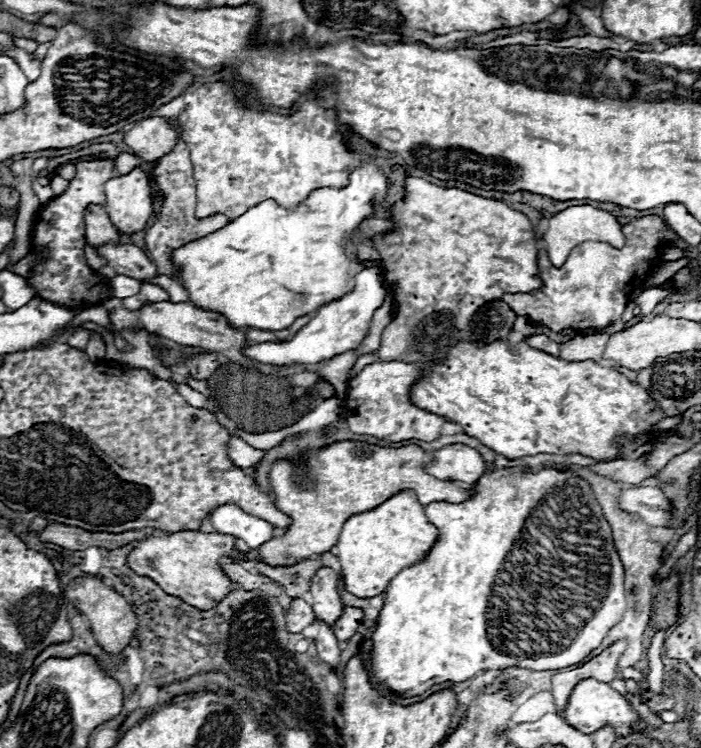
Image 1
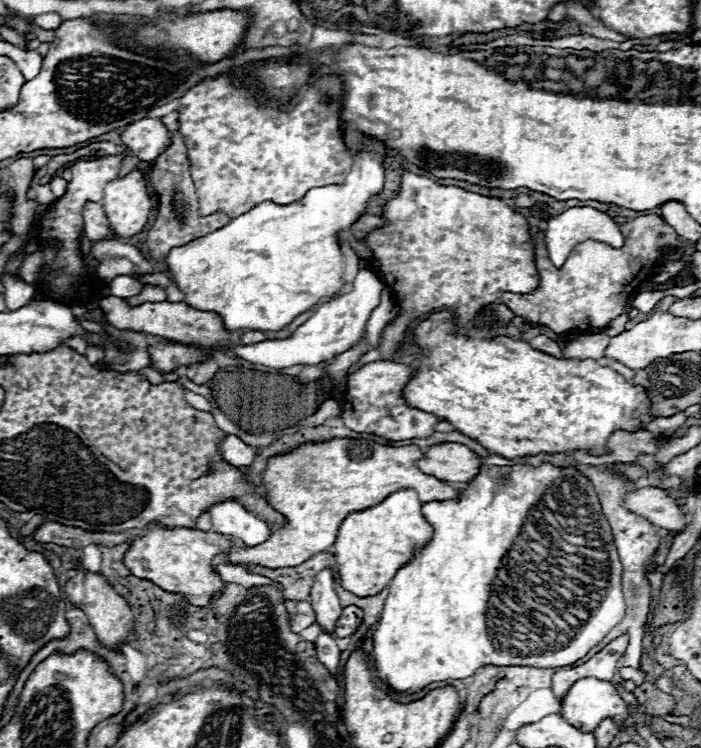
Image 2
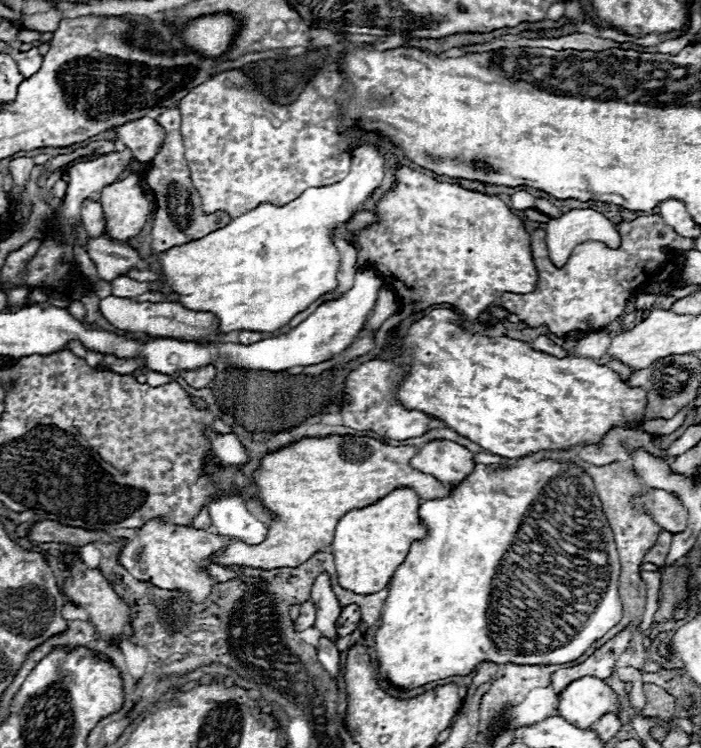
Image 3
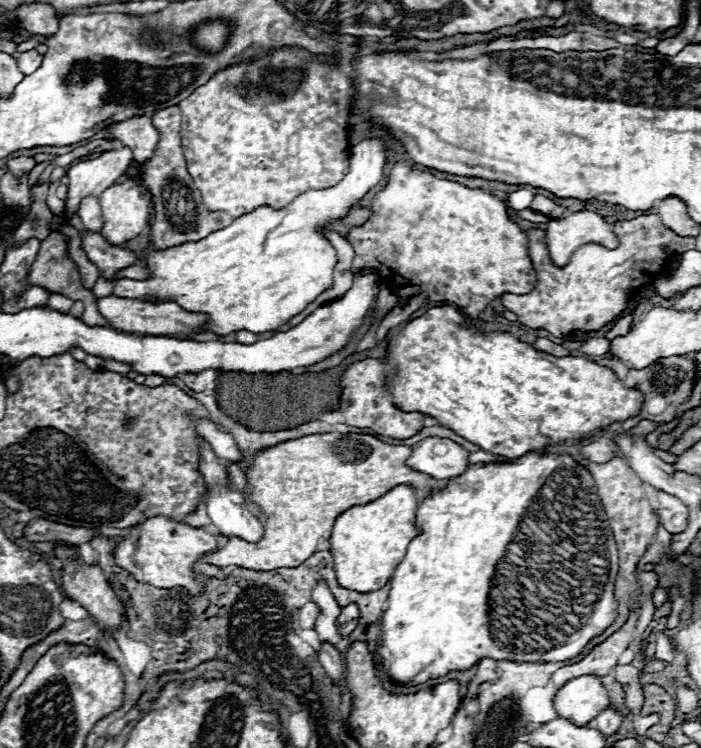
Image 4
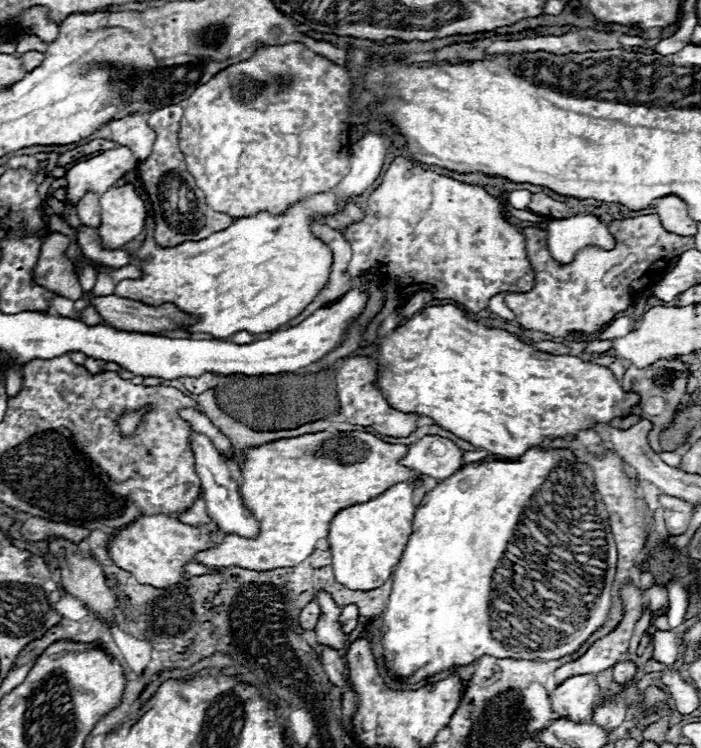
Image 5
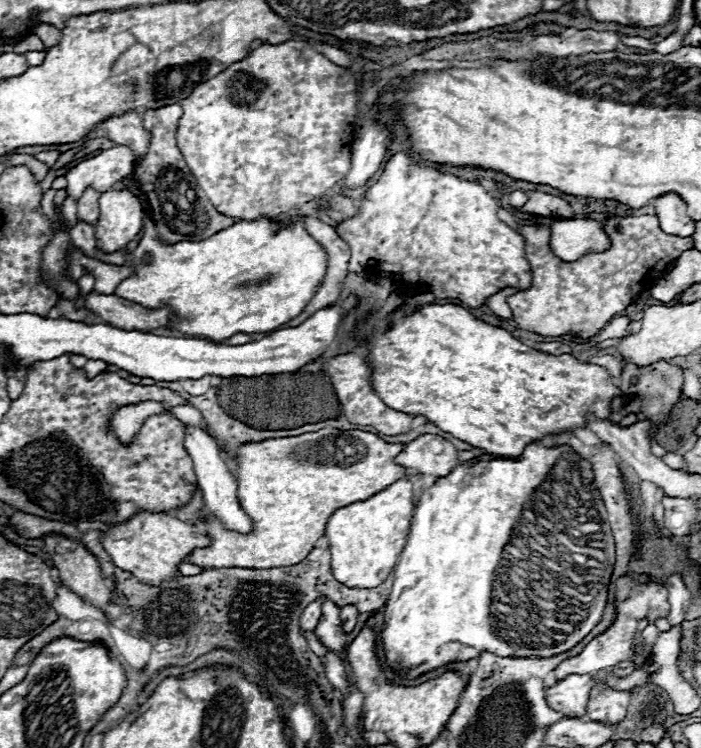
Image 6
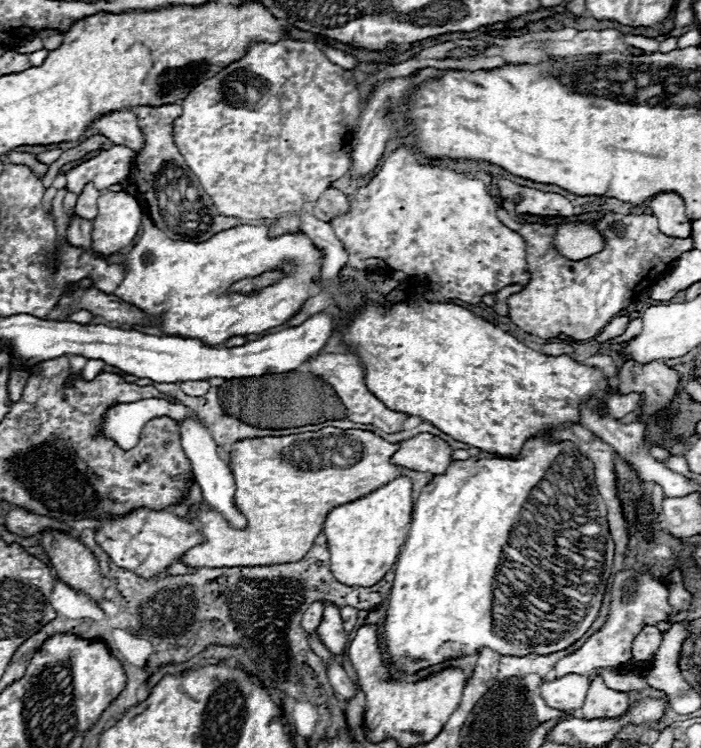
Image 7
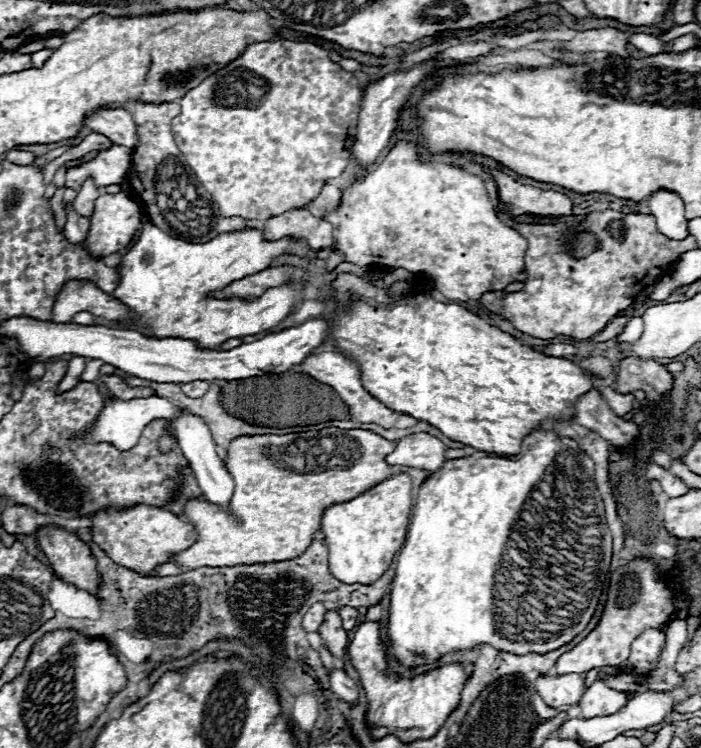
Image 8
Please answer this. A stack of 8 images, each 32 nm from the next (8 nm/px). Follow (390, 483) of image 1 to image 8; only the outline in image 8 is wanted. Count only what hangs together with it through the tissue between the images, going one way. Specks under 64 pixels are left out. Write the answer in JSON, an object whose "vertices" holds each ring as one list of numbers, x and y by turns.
{"vertices":[[322,428,284,436,264,434,232,440,226,458,226,468,234,478,230,508,242,524,236,524,224,510,202,498,190,500,184,516,186,522,196,526,198,542,176,554,174,562,192,570,298,558,320,530,326,508,352,500,396,474,386,464,390,452,394,452,394,442,370,430]]}

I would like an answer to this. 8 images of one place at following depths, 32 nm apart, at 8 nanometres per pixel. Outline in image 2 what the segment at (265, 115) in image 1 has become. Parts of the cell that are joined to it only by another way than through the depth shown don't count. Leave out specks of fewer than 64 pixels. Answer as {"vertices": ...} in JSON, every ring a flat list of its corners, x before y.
{"vertices":[[234,74,190,88,182,96,180,134,188,148,200,216,226,212,236,218,264,200,286,206,310,188,342,184,356,154,344,144,338,104,326,106,326,94,342,94,338,76,322,76,302,94,304,100,286,112,260,104,256,94,246,94]]}

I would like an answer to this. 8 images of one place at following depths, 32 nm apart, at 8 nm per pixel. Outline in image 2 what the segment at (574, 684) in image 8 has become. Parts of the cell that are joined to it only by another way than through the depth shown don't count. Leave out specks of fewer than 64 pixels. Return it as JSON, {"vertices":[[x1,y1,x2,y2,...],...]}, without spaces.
{"vertices":[[596,678,578,680,566,694,560,714,568,724,582,728,582,732,594,732,604,718,612,718,624,730,630,718,628,704,612,684]]}

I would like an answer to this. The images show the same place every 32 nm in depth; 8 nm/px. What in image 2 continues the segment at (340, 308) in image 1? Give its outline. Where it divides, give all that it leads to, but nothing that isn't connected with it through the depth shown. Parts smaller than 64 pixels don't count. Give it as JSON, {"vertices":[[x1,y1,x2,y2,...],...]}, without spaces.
{"vertices":[[364,268,356,274,354,286,350,292,346,292,326,304,320,304,318,310,312,314,312,318,306,324,302,324,290,338,284,338,284,340,276,338,276,340,264,340,258,344,250,344,250,346,236,346,234,352,244,362,250,362,254,366,268,366,268,368,290,368,296,364,312,366,312,364,332,360,332,356,338,356,338,354,350,350,352,346,356,346,362,340,370,314,380,304,382,290,384,290,384,282,382,282,378,270]]}

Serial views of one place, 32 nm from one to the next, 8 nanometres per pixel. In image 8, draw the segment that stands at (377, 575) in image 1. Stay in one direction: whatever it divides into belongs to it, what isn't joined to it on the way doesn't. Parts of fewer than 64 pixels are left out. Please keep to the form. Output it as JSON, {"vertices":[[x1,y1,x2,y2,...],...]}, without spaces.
{"vertices":[[396,474,378,484,376,488,368,490,366,494,352,498,350,502,330,506,322,516,322,534,326,538,328,566,332,576,342,580,344,584,374,584,390,568,396,554,400,552,406,540,410,516,412,516,412,482,410,476,406,474]]}

